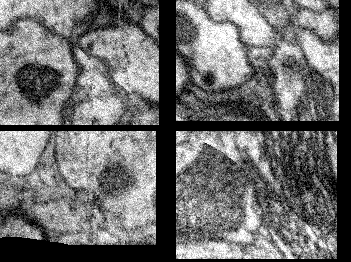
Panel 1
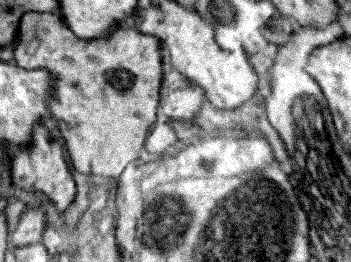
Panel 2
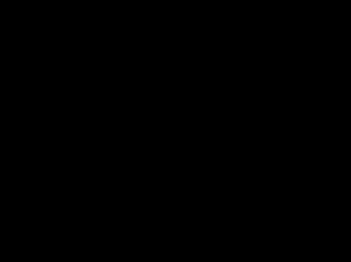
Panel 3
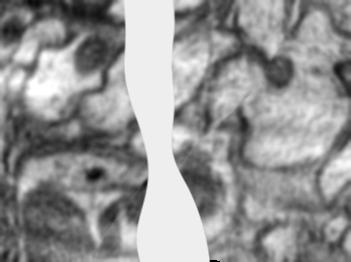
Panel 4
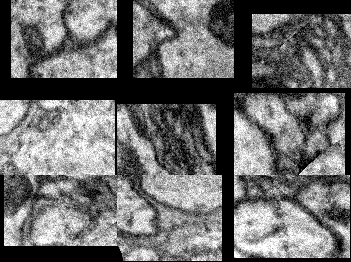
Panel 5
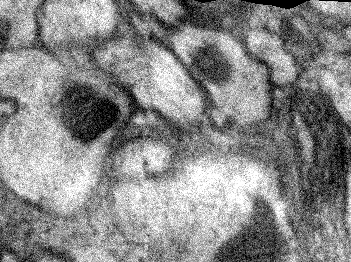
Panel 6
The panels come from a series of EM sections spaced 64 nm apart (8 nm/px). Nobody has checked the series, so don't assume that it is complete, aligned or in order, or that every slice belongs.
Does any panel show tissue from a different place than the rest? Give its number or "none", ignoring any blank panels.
none

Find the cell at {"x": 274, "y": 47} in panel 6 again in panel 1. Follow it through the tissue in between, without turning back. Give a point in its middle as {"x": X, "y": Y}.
{"x": 226, "y": 6}

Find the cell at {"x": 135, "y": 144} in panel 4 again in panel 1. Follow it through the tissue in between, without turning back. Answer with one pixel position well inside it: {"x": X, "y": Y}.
{"x": 99, "y": 114}

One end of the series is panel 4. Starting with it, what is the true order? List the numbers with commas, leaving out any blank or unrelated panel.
4, 2, 1, 6, 5

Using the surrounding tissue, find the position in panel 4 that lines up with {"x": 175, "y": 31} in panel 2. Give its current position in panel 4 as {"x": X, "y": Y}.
{"x": 198, "y": 58}

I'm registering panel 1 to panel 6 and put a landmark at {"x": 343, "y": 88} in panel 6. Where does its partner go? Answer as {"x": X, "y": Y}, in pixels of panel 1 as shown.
{"x": 327, "y": 46}

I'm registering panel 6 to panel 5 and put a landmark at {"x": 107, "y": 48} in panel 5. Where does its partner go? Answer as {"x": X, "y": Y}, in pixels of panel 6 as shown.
{"x": 74, "y": 52}

